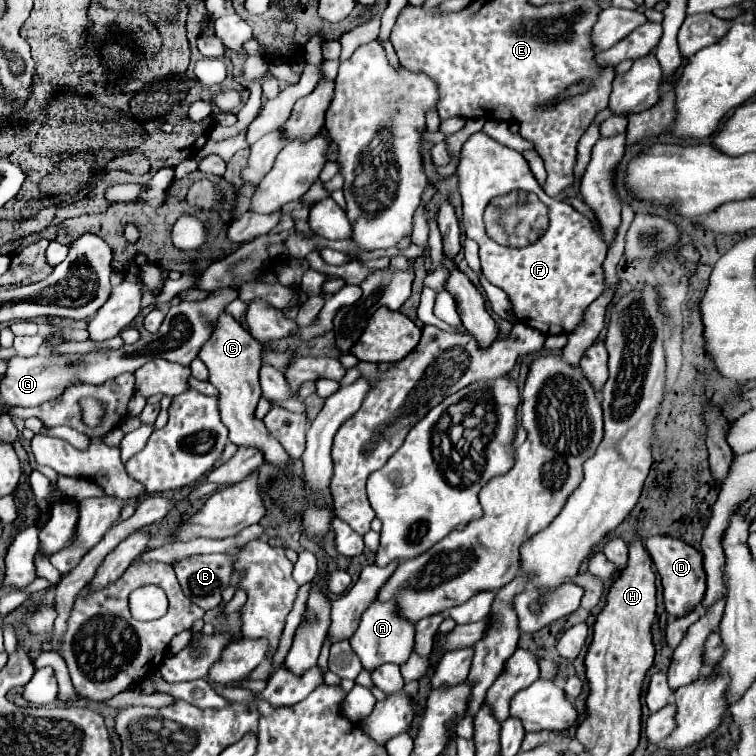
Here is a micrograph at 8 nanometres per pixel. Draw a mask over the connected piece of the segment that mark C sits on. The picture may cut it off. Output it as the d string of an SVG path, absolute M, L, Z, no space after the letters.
M220 314L216 328L210 340L202 346L198 358L208 366L210 382L220 392L220 416L230 432L228 436L230 442L234 442L236 446L256 448L262 452L268 464L272 464L278 470L288 470L292 466L290 454L282 450L282 444L266 430L264 422L254 416L256 404L262 396L260 382L258 382L260 352L262 352L262 344L258 340L254 340L230 314Z

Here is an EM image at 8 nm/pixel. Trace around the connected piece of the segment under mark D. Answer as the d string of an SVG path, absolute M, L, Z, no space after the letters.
M664 534L644 538L644 548L648 550L648 554L662 578L666 612L672 618L692 612L702 602L704 592L706 592L706 574L702 570L702 554L696 548L692 548L690 544L686 544L684 540L664 536Z

